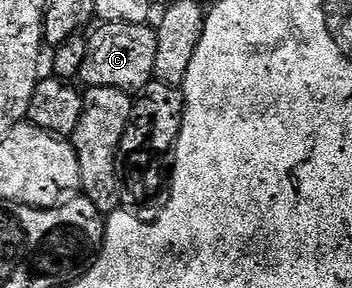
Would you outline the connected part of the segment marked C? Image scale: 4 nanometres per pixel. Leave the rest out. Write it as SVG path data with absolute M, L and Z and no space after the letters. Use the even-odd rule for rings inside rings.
M106 23L87 36L86 61L78 76L85 88L109 87L129 93L141 91L154 79L154 60L158 57L158 37L155 26L148 23Z

